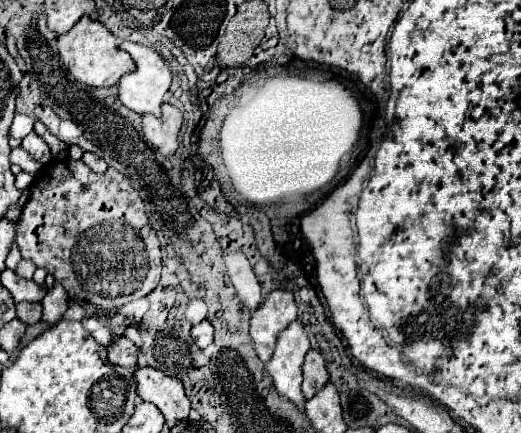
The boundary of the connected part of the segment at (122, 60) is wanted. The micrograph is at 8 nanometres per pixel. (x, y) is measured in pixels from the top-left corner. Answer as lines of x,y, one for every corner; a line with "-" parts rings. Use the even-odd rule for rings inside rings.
83,16
67,34
59,36
57,48
67,70
75,80
87,86
115,86
123,74
135,70
133,58
117,46
115,36
101,22
93,22
89,16

